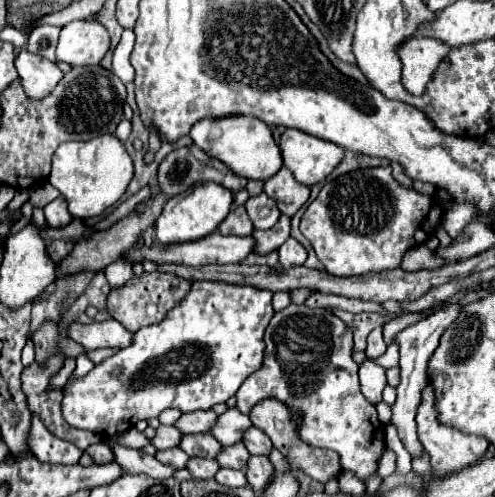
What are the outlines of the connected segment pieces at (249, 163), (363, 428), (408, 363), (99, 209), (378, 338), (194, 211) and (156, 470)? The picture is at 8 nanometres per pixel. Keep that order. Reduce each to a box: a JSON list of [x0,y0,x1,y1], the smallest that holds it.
[[189,115,283,181],[237,305,385,481],[391,303,459,457],[49,135,133,219],[365,329,387,359],[155,181,233,245],[107,443,175,479]]

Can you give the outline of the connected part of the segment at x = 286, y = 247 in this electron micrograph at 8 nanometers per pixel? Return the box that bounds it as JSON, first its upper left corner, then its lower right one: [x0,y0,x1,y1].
[277,237,307,269]

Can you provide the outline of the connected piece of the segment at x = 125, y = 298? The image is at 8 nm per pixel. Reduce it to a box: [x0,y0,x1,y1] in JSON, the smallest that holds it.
[107,273,191,333]

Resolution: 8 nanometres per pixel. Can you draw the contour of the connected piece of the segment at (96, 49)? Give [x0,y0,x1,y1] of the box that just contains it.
[57,21,109,65]

